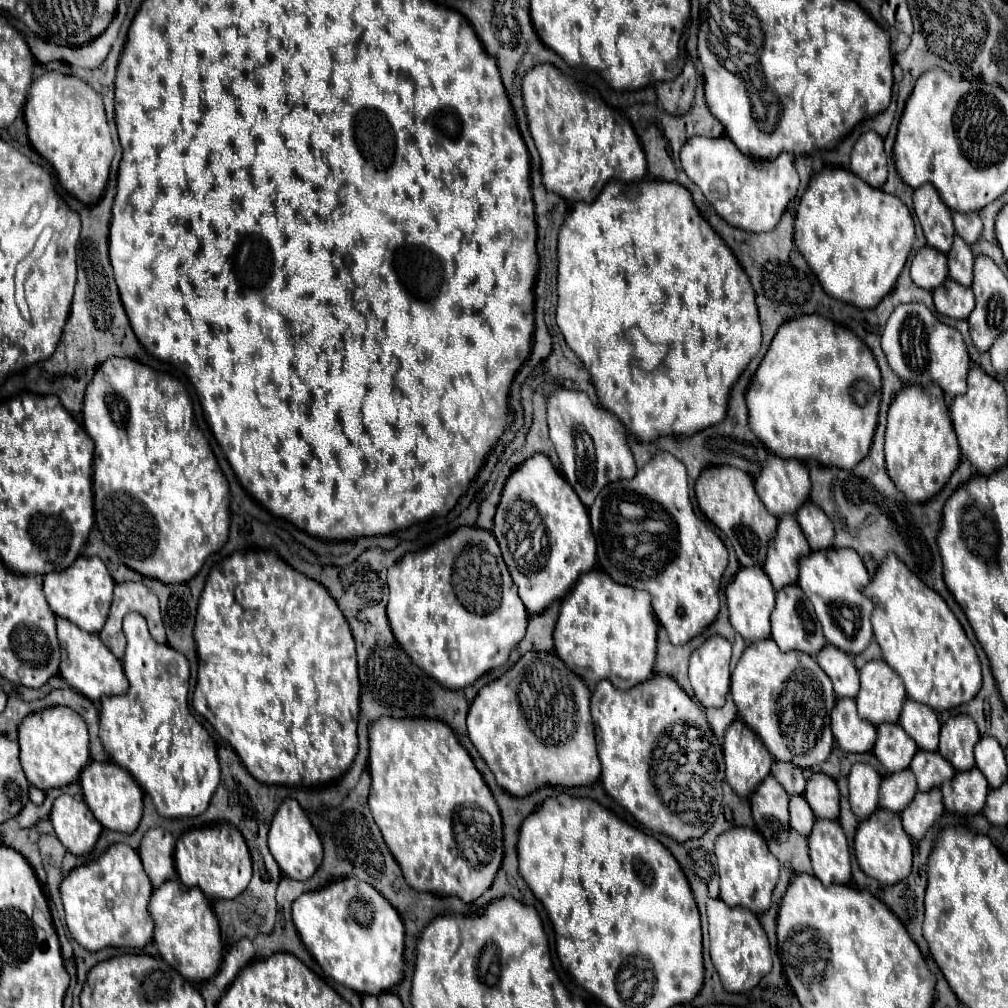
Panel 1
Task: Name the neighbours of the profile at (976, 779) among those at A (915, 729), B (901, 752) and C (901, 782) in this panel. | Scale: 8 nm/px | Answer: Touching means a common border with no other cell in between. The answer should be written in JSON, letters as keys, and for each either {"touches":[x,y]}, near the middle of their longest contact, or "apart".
{"A":"apart","B":"apart","C":"apart"}

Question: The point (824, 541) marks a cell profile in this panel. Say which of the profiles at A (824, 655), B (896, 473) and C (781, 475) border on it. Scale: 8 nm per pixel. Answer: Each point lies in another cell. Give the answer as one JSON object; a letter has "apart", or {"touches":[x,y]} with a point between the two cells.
{"A":"apart","B":"apart","C":{"touches":[800,506]}}

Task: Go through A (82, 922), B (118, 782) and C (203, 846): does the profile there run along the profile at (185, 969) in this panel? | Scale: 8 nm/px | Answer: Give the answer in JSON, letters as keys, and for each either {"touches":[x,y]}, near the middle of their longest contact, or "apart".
{"A":{"touches":[149,914]},"B":"apart","C":{"touches":[197,886]}}

